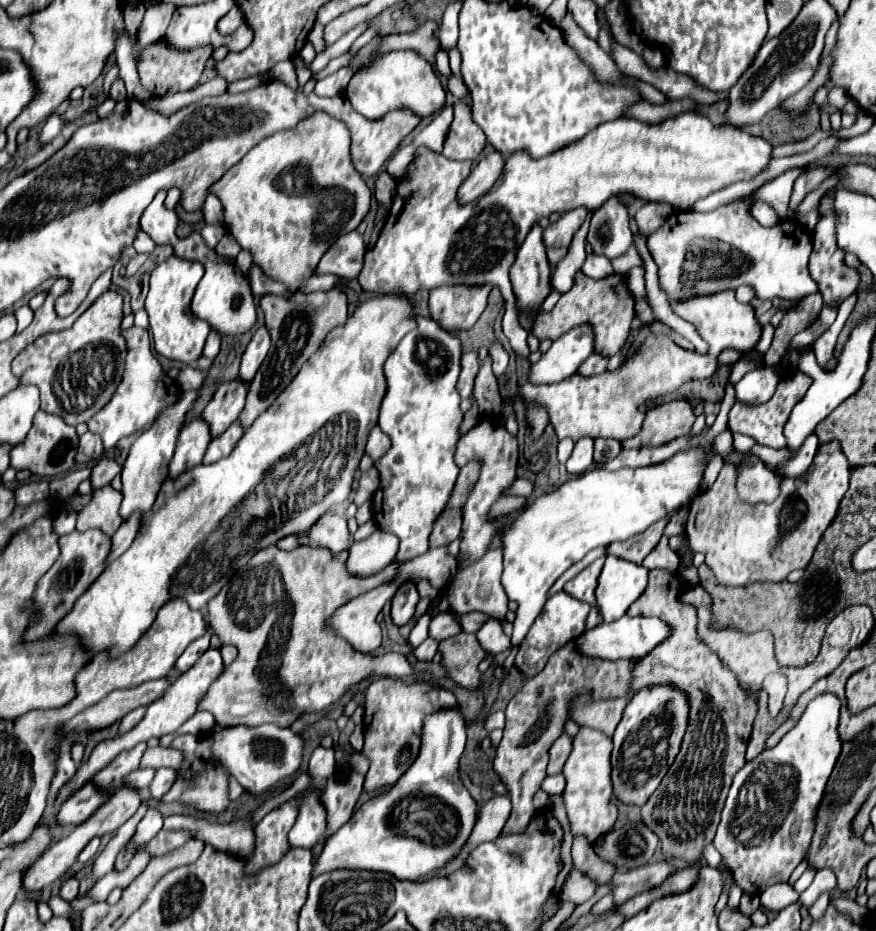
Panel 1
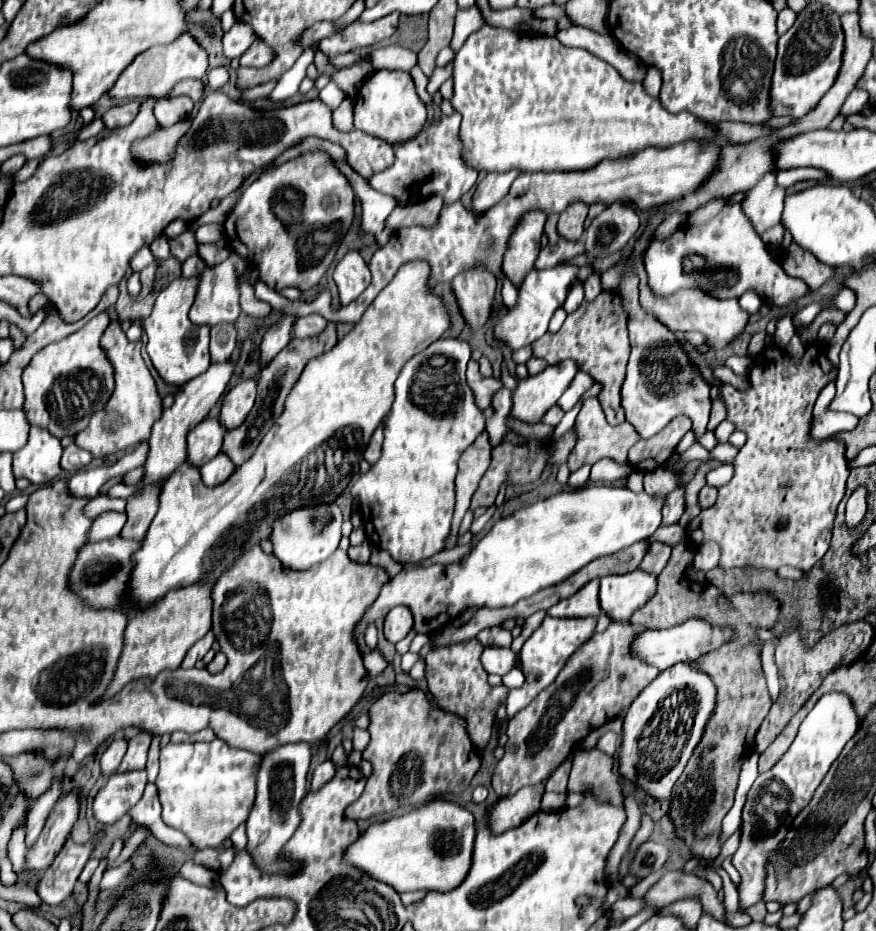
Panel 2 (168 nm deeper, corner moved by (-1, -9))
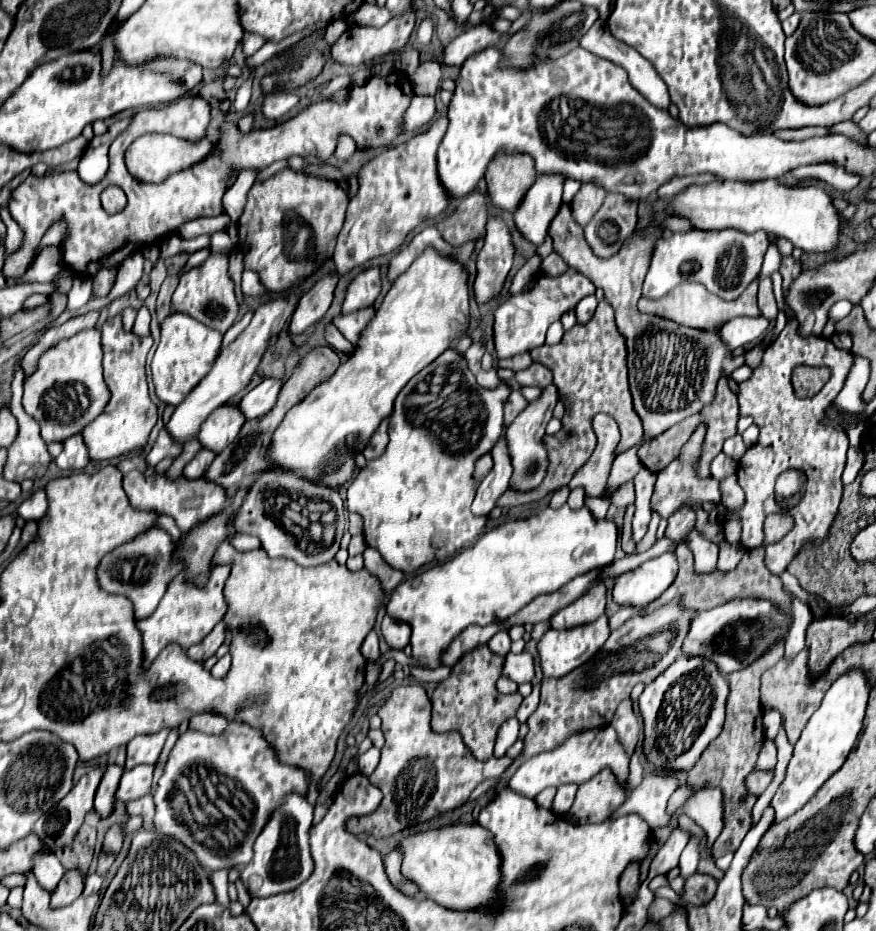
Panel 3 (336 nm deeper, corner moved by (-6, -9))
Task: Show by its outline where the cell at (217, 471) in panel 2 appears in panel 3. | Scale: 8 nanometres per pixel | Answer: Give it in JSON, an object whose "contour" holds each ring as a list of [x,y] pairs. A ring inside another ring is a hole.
{"contour":[[[131,471],[129,475],[123,477],[123,487],[133,507],[139,507],[139,511],[159,511],[159,515],[162,516],[156,519],[155,526],[165,529],[174,541],[181,537],[181,531],[189,531],[195,523],[215,515],[217,511],[225,509],[225,505],[231,503],[227,491],[223,487],[217,487],[217,483],[207,481],[205,477],[195,481],[189,481],[185,477],[179,477],[177,481],[167,481],[165,475],[155,475],[155,473],[145,475],[141,471]]]}

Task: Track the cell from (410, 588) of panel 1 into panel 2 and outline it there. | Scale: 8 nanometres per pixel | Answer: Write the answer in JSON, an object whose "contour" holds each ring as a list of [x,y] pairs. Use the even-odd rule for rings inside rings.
{"contour":[[[406,607],[392,609],[384,619],[384,637],[394,645],[402,641],[410,633],[410,629],[412,629],[412,615]]]}

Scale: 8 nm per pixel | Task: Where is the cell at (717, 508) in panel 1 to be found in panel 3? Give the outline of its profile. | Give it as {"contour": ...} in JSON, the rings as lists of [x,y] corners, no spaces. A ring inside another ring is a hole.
{"contour":[[[789,321],[779,337],[765,349],[763,361],[753,375],[739,383],[739,415],[751,415],[755,425],[761,429],[759,441],[747,449],[739,461],[737,477],[745,491],[745,503],[735,511],[735,519],[741,525],[741,545],[745,549],[755,549],[763,543],[763,521],[771,513],[779,513],[781,507],[775,501],[775,479],[787,469],[799,469],[807,475],[807,491],[801,501],[787,513],[795,519],[791,533],[765,549],[765,565],[771,573],[779,575],[791,563],[791,559],[801,551],[803,545],[825,543],[831,523],[839,513],[839,503],[843,497],[841,473],[845,467],[845,457],[849,449],[847,433],[837,425],[823,425],[823,411],[833,403],[841,391],[845,377],[851,369],[851,351],[837,349],[825,337],[801,337],[797,335],[797,321]],[[797,365],[825,365],[831,369],[831,379],[827,385],[811,399],[799,399],[791,391],[791,373]]]}

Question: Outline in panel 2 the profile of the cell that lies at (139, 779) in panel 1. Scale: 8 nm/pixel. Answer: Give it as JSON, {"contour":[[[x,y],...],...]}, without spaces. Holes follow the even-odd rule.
{"contour":[[[128,771],[128,773],[114,773],[108,783],[98,791],[92,807],[94,807],[94,817],[104,823],[112,825],[116,823],[122,815],[134,807],[146,787],[146,771]]]}

